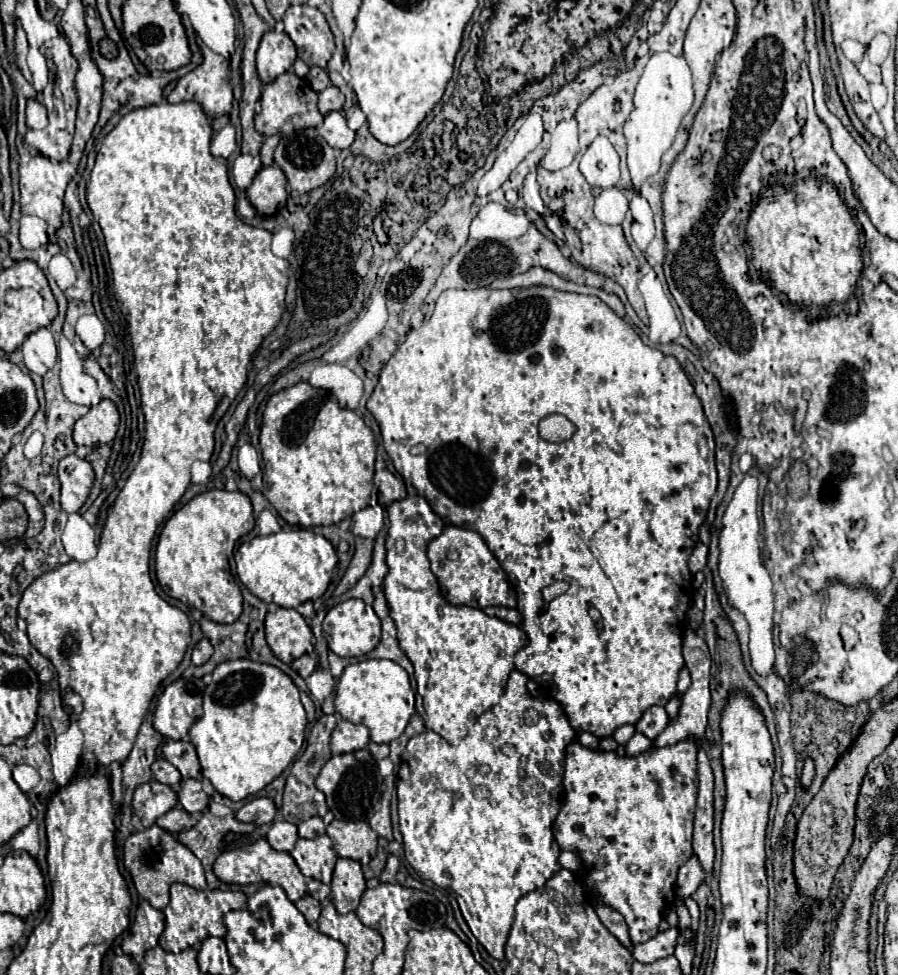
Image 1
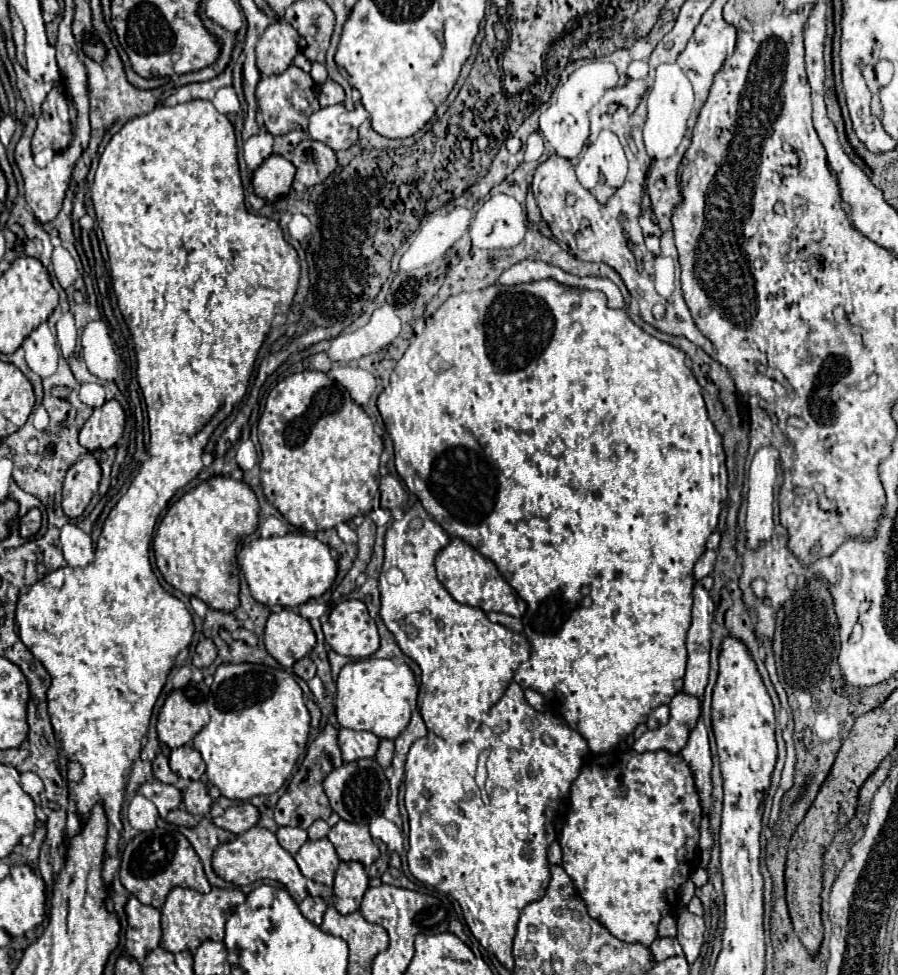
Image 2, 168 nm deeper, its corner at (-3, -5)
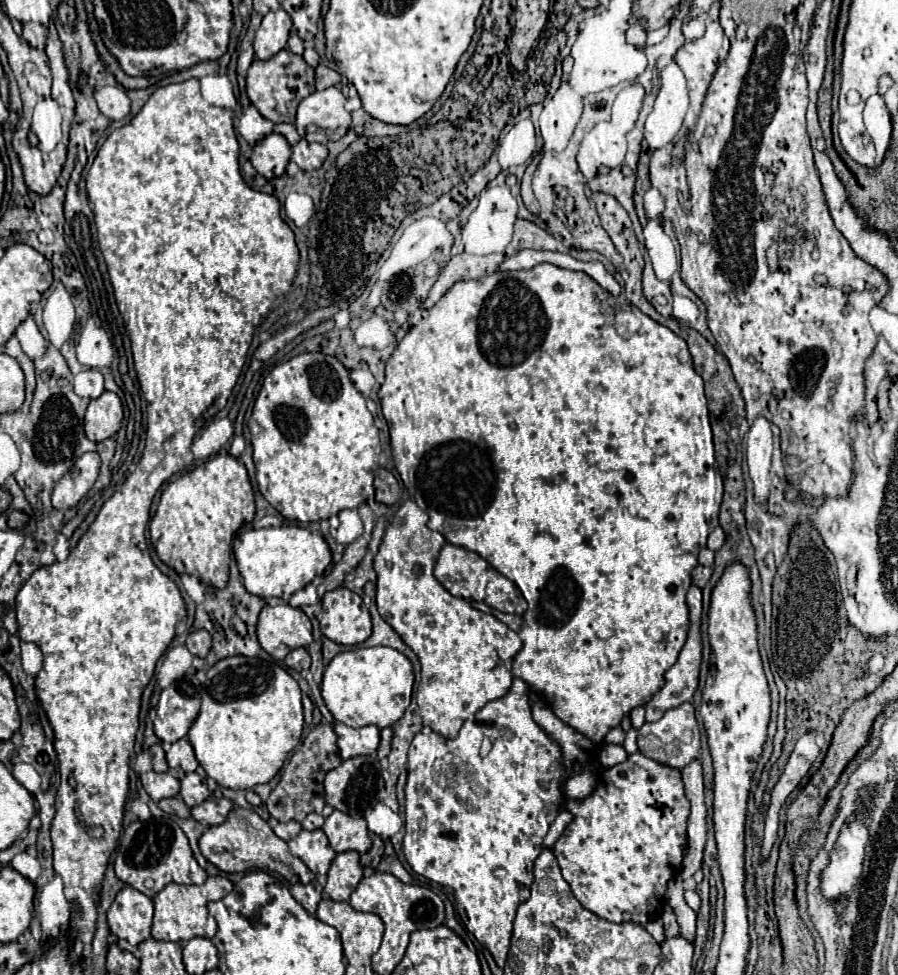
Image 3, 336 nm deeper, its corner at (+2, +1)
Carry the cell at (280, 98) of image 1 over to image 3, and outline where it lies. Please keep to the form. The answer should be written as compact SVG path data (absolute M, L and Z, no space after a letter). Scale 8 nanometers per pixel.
M280 50L266 62L254 58L250 70L246 72L246 94L250 102L264 118L272 120L274 124L294 122L298 102L314 90L314 68L310 68L302 56L296 56L290 50Z

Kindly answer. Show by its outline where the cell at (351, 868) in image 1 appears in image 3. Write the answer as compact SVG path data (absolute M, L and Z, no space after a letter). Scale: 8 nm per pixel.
M354 850L340 852L332 860L324 892L336 902L348 900L350 894L354 892L354 888L358 886L360 878L362 878L362 866L360 866L358 852L354 852Z

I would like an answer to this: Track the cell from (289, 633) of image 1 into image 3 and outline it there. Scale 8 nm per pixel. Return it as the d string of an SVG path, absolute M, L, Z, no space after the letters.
M264 606L258 618L258 640L272 658L282 660L290 650L312 642L312 622L300 608Z

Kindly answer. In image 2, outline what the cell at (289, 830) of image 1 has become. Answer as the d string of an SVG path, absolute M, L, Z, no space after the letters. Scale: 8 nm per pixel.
M279 828L275 836L289 854L297 854L297 850L307 842L307 832L303 828Z

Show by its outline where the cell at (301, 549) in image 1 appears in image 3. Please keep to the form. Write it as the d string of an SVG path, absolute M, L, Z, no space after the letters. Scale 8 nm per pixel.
M278 526L278 528L250 528L250 530L242 530L236 538L234 538L234 558L238 562L238 570L242 574L244 580L244 588L260 598L282 598L288 600L294 592L302 590L308 582L312 582L316 576L320 576L328 564L330 564L330 548L326 544L326 540L322 538L322 534L312 532L308 528L302 526Z

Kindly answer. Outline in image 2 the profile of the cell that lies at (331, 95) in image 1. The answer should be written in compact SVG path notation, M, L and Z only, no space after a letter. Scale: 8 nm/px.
M327 80L327 82L321 86L319 104L321 104L323 108L327 108L327 106L335 106L335 104L341 104L341 102L343 102L343 98L345 98L343 88L341 88L337 82Z

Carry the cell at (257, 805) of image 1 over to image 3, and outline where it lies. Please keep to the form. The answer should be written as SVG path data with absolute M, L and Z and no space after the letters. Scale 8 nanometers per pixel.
M210 796L206 802L190 808L190 816L204 826L214 826L214 824L222 824L230 810L232 810L232 802L228 798Z

